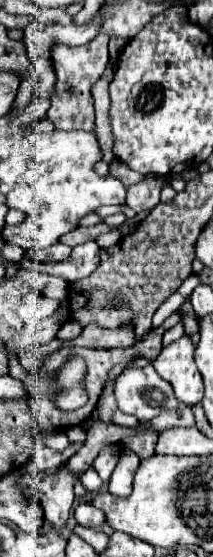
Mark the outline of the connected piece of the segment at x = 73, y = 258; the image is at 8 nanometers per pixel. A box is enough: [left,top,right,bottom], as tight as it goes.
[20,242,100,282]

